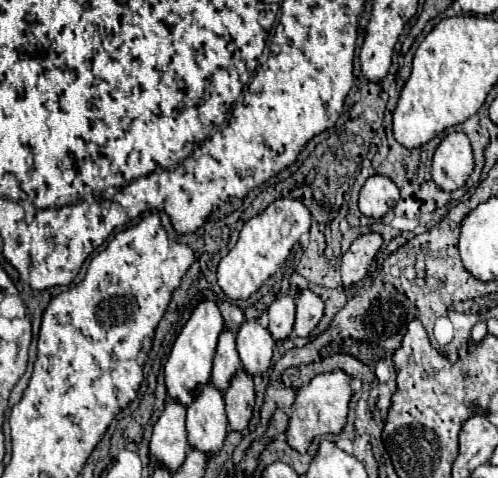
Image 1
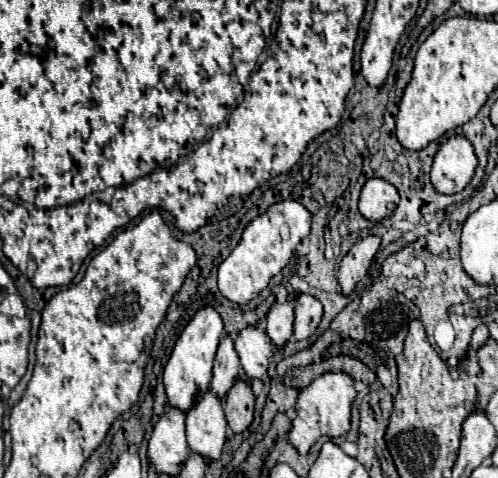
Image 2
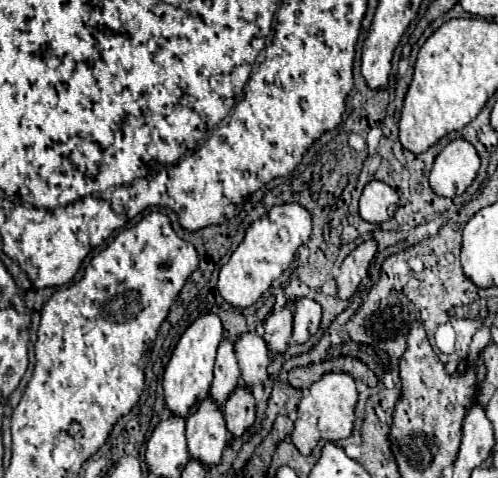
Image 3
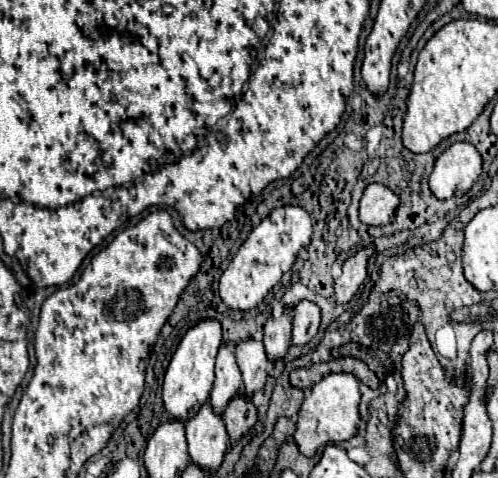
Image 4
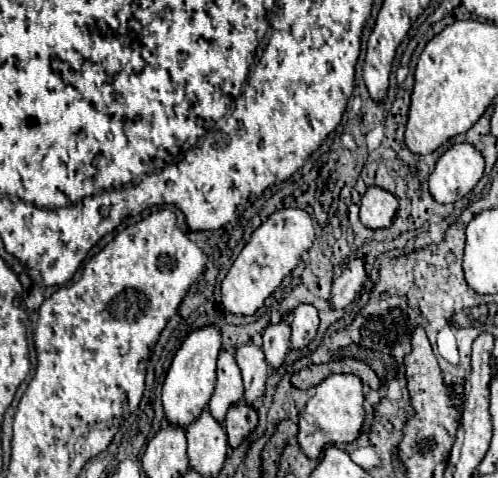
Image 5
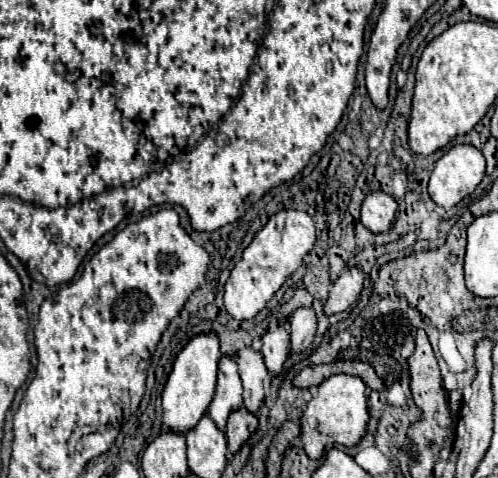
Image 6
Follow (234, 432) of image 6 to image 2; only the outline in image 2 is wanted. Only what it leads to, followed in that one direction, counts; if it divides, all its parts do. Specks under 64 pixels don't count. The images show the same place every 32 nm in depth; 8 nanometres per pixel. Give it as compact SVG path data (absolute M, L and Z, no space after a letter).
M240 376L224 398L224 412L232 432L244 432L254 418L254 392L250 380Z

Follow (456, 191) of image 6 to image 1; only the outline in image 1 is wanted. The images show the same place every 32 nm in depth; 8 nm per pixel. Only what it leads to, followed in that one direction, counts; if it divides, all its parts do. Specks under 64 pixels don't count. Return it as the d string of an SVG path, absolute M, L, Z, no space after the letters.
M450 132L434 152L432 180L442 190L460 188L474 168L474 156L464 132Z

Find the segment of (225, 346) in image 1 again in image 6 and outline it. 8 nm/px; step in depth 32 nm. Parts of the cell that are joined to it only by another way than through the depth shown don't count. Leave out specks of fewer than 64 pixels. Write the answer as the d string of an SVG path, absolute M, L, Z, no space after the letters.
M224 354L218 362L218 384L216 384L216 394L208 408L208 416L212 416L212 420L216 420L216 426L224 430L228 412L232 412L240 406L242 406L240 372L238 372L236 360L232 356Z

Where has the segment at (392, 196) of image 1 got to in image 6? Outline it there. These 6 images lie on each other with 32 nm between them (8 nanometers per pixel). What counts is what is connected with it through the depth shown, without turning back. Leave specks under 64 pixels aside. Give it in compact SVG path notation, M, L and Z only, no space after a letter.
M372 190L362 202L360 222L372 232L386 232L394 224L396 210L398 210L398 204L390 194L382 190Z

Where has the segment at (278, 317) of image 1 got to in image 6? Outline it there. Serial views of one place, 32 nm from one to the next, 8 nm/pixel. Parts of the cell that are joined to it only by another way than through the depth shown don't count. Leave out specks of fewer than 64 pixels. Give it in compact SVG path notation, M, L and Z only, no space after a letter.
M276 326L262 336L262 342L264 342L262 344L262 356L264 356L266 368L274 376L278 376L286 356L290 354L290 332L286 326Z

